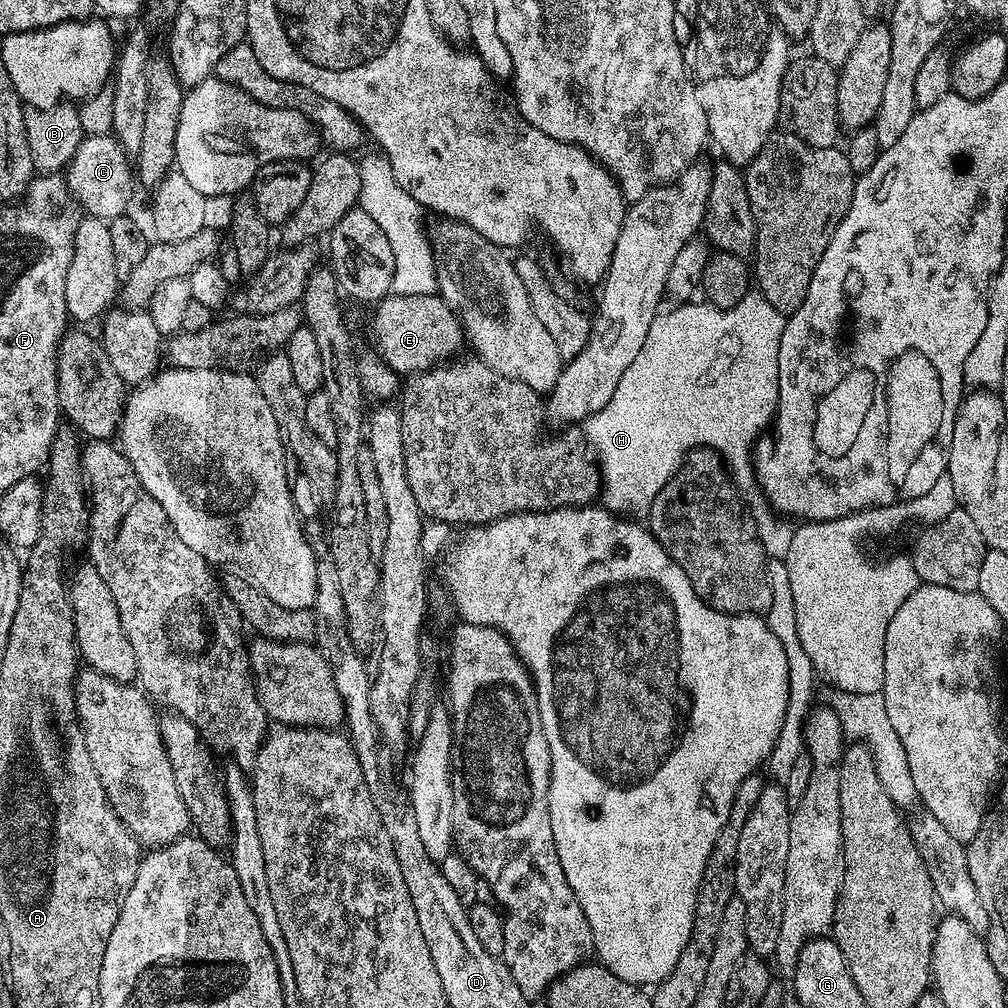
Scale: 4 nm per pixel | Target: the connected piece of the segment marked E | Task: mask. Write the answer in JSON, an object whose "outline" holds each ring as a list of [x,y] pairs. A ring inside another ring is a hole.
{"outline":[[[389,294],[373,308],[376,308],[372,312],[372,340],[376,343],[375,355],[386,361],[398,374],[415,374],[424,372],[427,368],[434,368],[453,359],[459,353],[456,351],[462,346],[465,347],[466,333],[460,323],[460,317],[438,294],[431,296]]]}

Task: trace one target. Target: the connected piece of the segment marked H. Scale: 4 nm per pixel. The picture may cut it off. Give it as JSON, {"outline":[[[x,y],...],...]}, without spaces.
{"outline":[[[750,290],[733,308],[717,308],[715,304],[707,302],[680,302],[672,309],[661,310],[657,312],[654,322],[650,322],[650,331],[646,333],[646,343],[643,344],[642,350],[638,350],[638,358],[630,362],[626,374],[618,381],[618,387],[615,388],[610,402],[598,410],[598,414],[588,417],[582,424],[582,435],[591,451],[594,453],[595,463],[600,469],[600,478],[602,487],[599,499],[603,507],[610,512],[617,514],[636,514],[632,512],[647,513],[648,507],[658,498],[658,490],[670,477],[675,476],[680,471],[684,457],[692,451],[693,448],[711,448],[713,452],[719,452],[721,457],[732,460],[749,459],[754,445],[761,436],[765,435],[764,428],[773,423],[776,414],[776,403],[778,402],[778,346],[782,342],[782,330],[786,319],[785,313],[774,310],[770,302],[759,290]]]}

